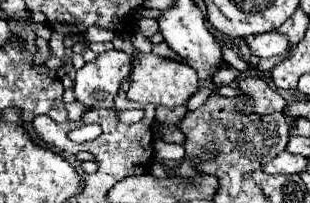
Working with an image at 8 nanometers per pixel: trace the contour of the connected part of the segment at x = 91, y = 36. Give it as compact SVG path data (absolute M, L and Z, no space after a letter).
M96 26L89 27L85 33L84 38L89 42L111 42L115 37L115 33L110 30L105 30Z

